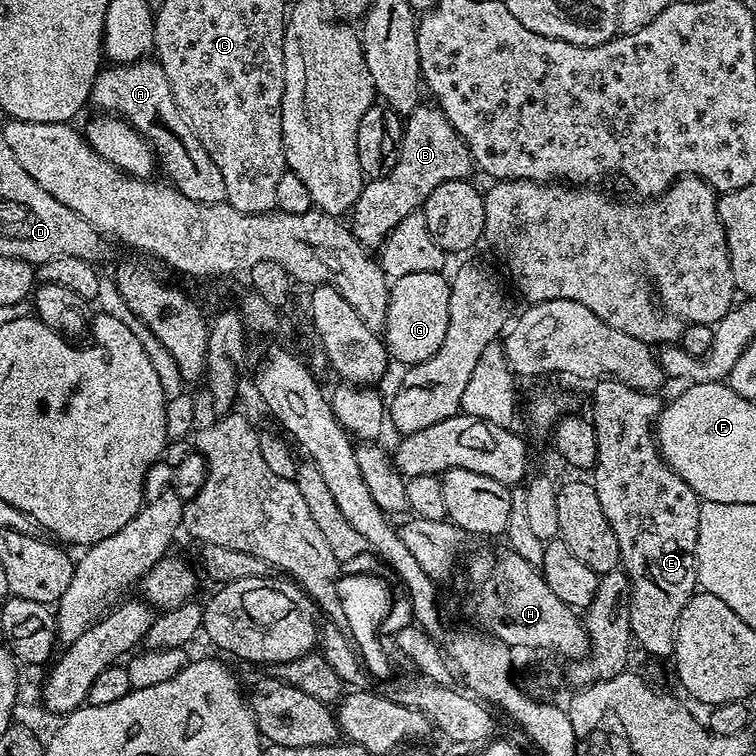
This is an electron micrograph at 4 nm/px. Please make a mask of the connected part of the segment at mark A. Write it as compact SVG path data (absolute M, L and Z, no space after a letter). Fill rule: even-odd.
M145 58L133 60L131 64L113 64L101 67L92 87L91 103L97 104L104 114L119 116L135 128L152 146L158 168L165 172L167 183L176 188L186 198L203 204L222 204L226 201L226 182L222 170L214 166L212 156L198 142L194 130L182 118L166 82L166 70L162 70L159 60Z

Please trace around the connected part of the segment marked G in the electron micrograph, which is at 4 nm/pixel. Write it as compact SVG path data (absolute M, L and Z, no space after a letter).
M443 271L402 274L391 281L382 339L388 355L401 366L424 363L442 344L449 321L450 280Z

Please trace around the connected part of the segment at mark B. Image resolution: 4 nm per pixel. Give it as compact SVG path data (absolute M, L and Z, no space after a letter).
M417 106L407 113L402 124L400 149L394 166L386 175L368 180L350 213L350 227L354 238L369 250L379 249L392 233L394 226L410 213L423 209L426 198L434 194L442 182L469 179L474 161L464 139L454 130L439 107Z

